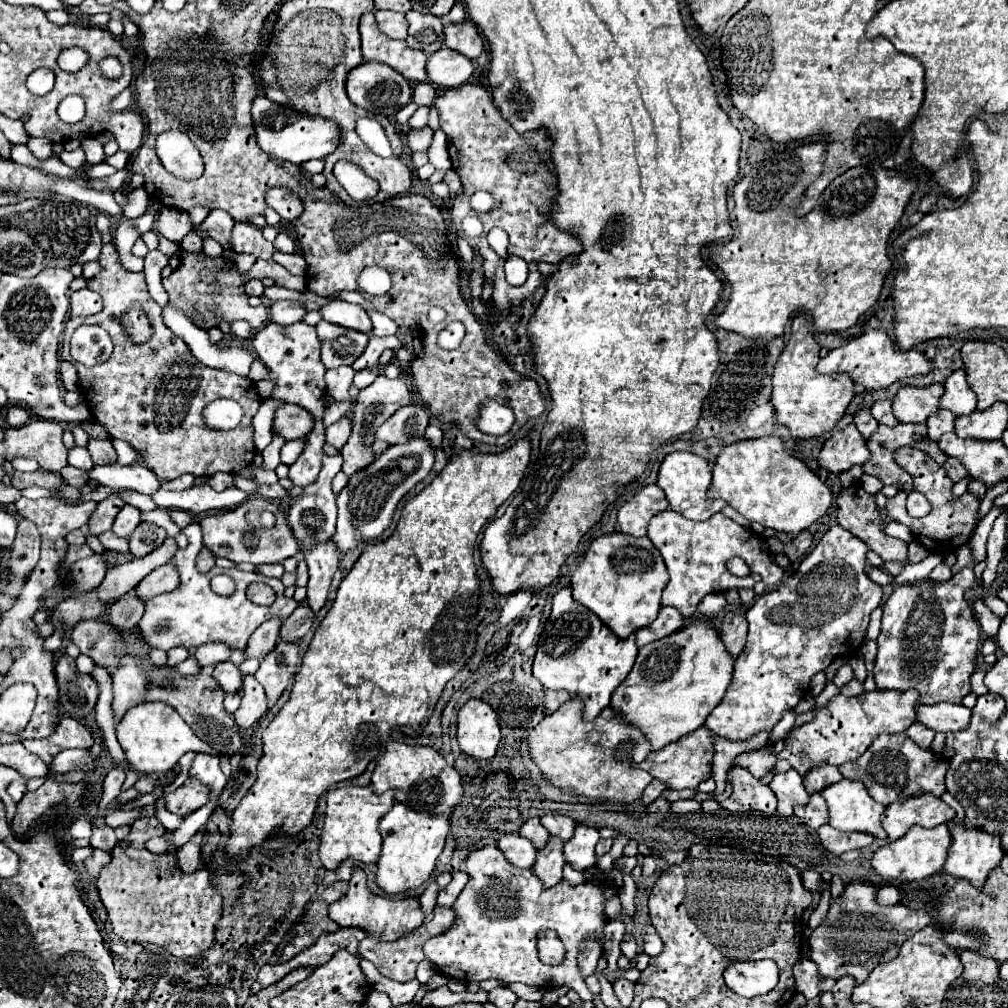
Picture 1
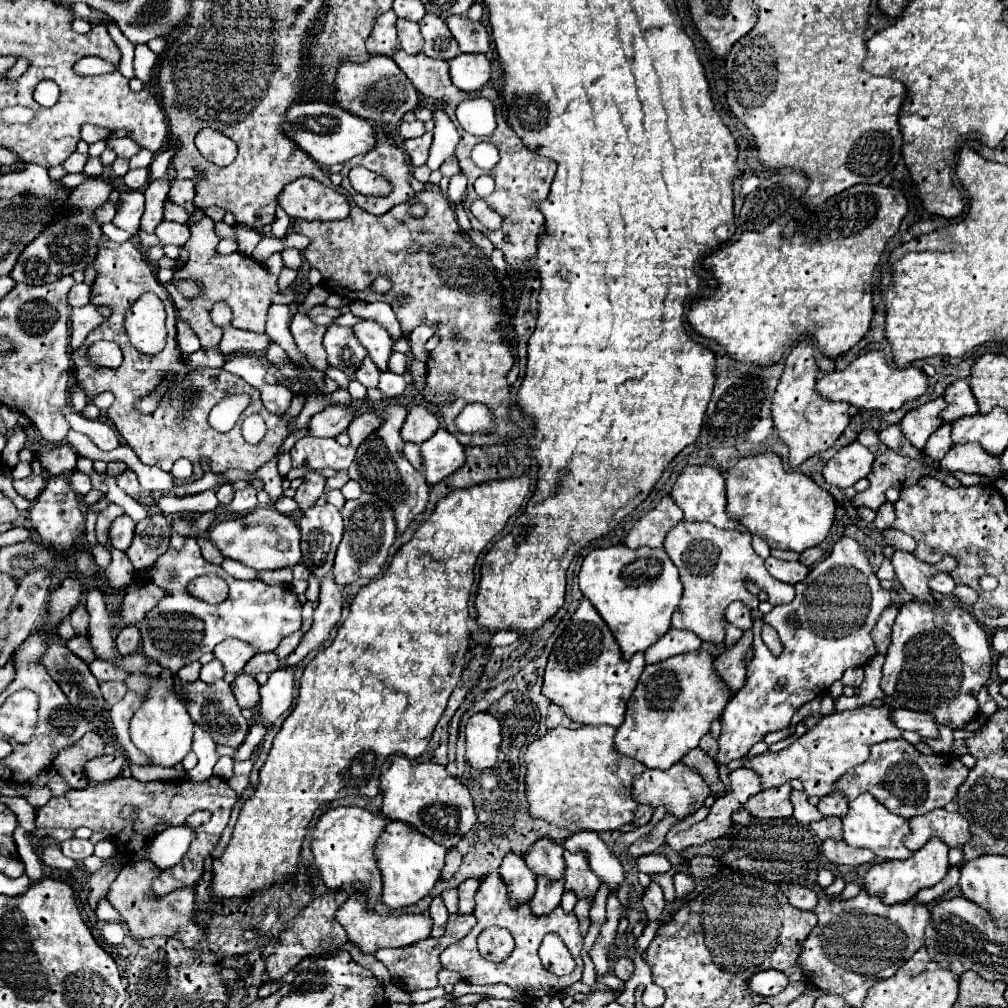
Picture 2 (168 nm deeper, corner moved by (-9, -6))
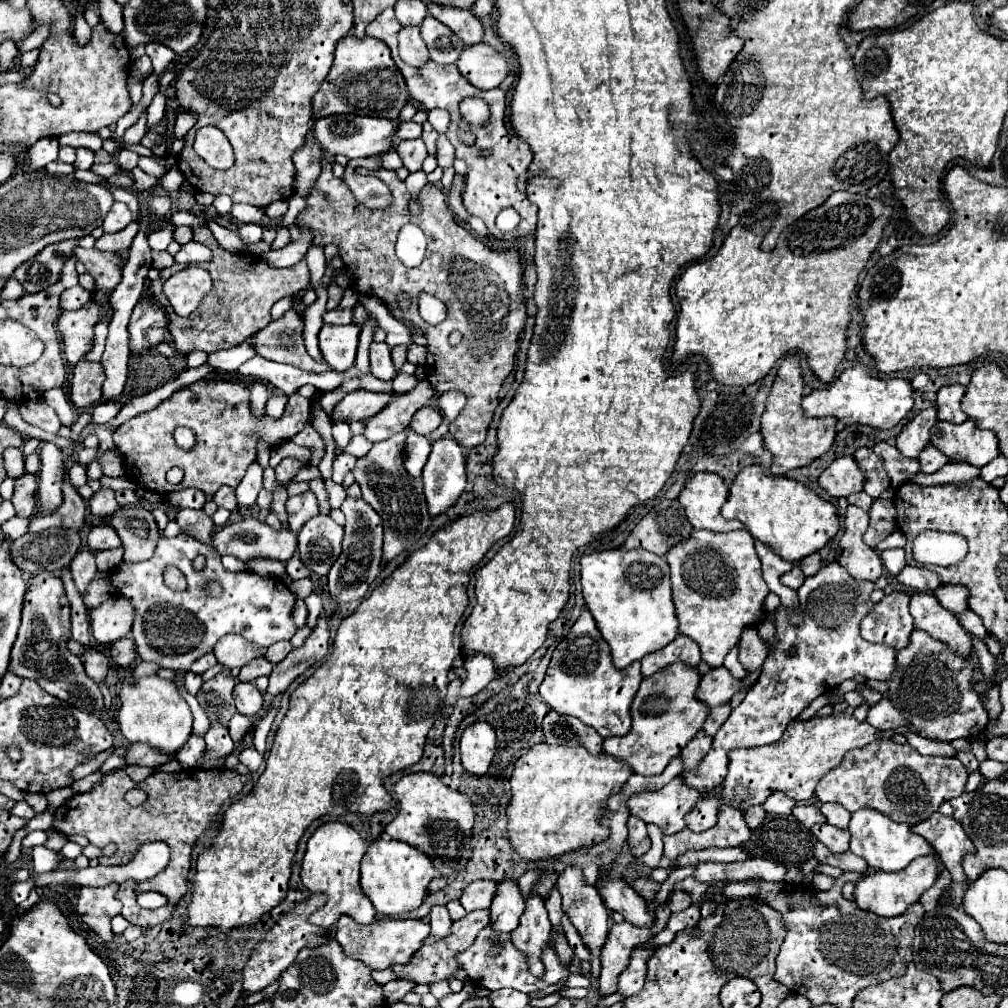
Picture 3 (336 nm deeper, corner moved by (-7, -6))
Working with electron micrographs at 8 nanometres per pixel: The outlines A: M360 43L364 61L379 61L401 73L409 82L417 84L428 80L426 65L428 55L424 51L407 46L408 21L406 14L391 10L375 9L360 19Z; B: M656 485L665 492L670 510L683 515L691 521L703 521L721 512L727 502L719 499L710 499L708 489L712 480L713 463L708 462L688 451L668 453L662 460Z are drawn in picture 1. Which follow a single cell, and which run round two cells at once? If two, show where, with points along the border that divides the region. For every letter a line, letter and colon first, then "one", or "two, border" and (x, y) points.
A: two, border (374, 12), (376, 25), (383, 32), (391, 38), (405, 40)
B: one

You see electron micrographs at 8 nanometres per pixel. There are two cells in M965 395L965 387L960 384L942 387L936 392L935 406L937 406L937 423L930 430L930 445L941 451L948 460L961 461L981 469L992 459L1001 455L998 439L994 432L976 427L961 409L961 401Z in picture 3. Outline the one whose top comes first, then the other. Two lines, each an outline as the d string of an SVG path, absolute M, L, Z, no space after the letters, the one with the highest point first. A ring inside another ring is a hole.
M960 384L942 387L936 392L937 421L961 424L969 417L962 412L965 387Z
M970 418L961 424L937 421L933 425L933 430L930 430L929 444L946 455L948 460L961 461L968 465L973 465L973 467L978 467L978 469L986 466L992 459L1001 455L998 448L998 439L994 432L979 429L976 427L974 420Z

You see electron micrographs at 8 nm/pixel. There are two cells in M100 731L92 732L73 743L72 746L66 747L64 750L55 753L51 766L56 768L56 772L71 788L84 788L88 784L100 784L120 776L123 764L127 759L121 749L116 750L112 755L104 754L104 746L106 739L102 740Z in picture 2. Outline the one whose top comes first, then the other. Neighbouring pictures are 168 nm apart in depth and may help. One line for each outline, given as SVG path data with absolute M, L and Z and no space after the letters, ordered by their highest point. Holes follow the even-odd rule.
M100 731L92 732L73 743L72 746L55 753L51 766L71 788L84 788L89 784L83 773L84 764L93 757L104 755L106 739L102 740Z
M121 749L116 750L112 755L100 755L86 761L83 773L89 784L100 784L120 776L123 764L127 759Z

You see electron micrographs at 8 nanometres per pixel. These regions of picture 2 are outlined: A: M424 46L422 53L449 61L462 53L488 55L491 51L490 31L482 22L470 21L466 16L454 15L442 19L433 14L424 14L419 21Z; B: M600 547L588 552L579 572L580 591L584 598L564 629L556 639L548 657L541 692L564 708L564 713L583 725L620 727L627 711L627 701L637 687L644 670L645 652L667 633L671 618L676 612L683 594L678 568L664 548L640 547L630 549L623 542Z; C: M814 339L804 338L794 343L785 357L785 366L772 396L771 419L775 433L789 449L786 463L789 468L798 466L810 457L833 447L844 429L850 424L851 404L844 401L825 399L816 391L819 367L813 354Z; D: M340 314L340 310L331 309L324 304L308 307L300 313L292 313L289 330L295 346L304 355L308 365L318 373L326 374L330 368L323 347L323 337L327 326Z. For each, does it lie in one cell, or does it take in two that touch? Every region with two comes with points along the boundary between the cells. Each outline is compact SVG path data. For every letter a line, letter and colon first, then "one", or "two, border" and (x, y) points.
A: two, border (446, 20), (446, 26), (457, 43), (459, 51)
B: two, border (584, 597), (603, 620), (619, 646), (619, 651), (626, 659), (637, 651), (644, 652)
C: one
D: two, border (306, 310), (306, 315), (313, 322), (326, 326)

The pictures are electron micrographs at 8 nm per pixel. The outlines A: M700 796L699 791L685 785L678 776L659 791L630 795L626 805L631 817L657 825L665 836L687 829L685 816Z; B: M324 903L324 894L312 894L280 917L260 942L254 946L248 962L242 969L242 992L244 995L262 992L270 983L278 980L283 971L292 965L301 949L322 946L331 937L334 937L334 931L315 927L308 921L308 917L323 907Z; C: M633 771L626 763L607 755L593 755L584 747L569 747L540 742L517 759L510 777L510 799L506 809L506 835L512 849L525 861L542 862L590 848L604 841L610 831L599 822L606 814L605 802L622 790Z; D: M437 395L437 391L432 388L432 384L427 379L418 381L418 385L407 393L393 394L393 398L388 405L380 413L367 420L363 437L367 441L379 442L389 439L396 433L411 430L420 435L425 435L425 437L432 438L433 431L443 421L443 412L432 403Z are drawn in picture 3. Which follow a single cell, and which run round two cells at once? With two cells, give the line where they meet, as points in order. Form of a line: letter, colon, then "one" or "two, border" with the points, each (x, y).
A: one
B: one
C: one
D: two, border (431, 403), (426, 403), (413, 415), (409, 423), (409, 429)

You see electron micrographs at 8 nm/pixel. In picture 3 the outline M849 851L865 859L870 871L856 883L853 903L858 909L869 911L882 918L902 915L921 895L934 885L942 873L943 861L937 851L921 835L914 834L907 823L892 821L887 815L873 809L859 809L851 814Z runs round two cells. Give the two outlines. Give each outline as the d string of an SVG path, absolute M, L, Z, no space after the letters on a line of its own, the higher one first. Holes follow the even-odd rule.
M859 809L851 814L849 827L851 841L849 851L865 859L870 871L898 872L905 869L913 859L931 855L936 858L938 875L942 873L943 861L939 858L937 851L921 835L914 834L911 826L907 823L892 821L887 815L881 814L873 809Z
M931 855L913 859L902 871L869 871L859 883L856 883L853 903L856 903L858 909L872 912L878 917L894 918L906 912L912 904L917 903L921 895L934 885L938 876L936 858Z

